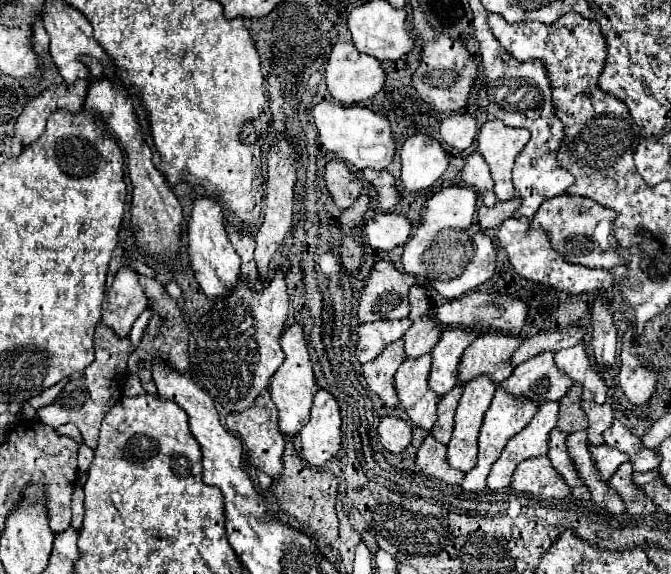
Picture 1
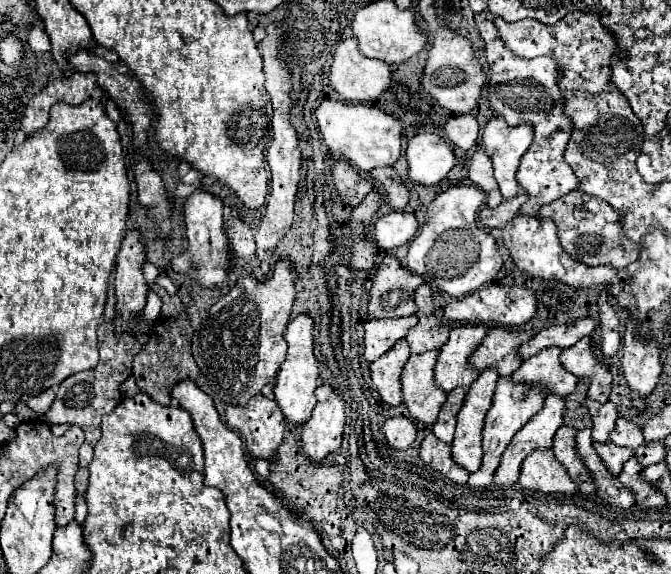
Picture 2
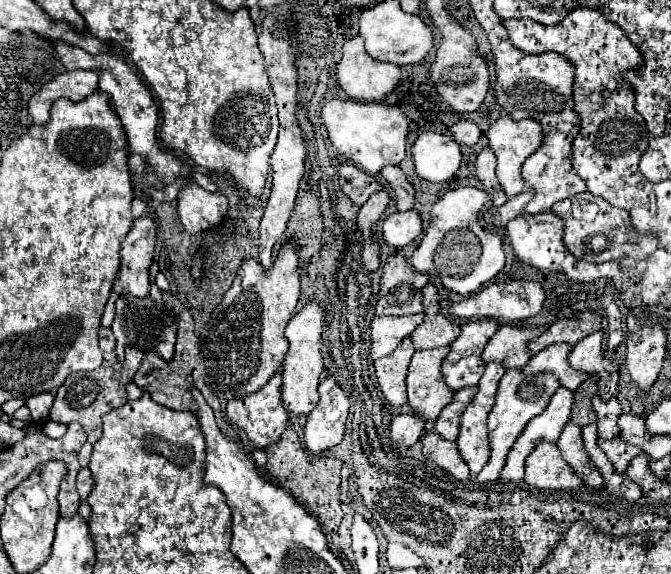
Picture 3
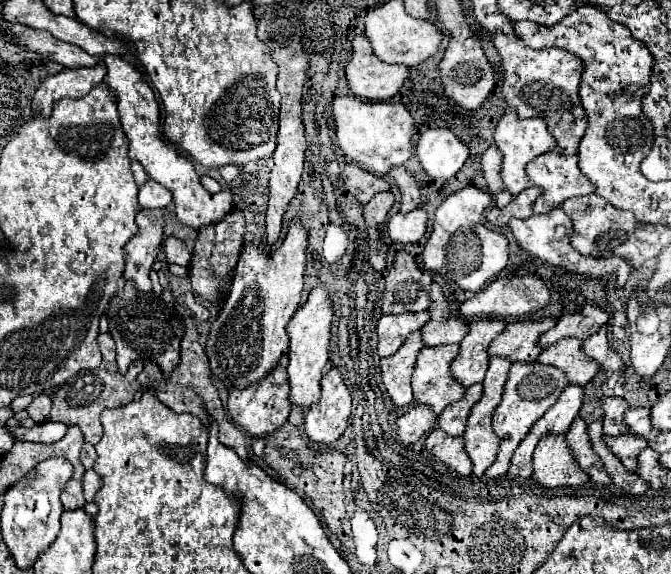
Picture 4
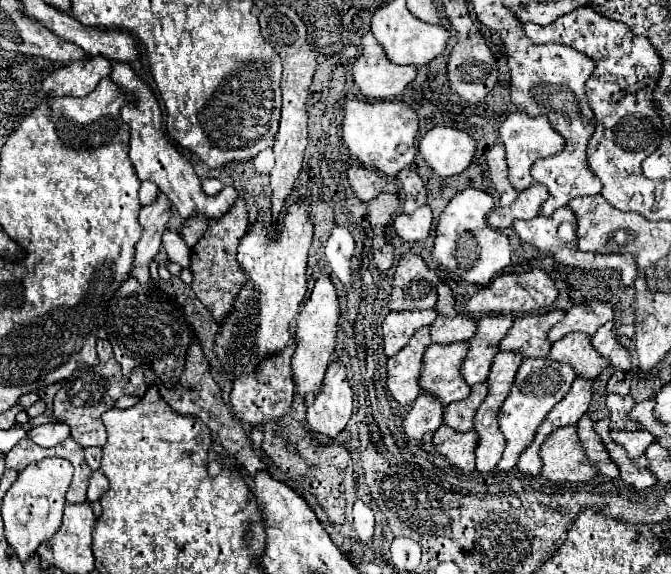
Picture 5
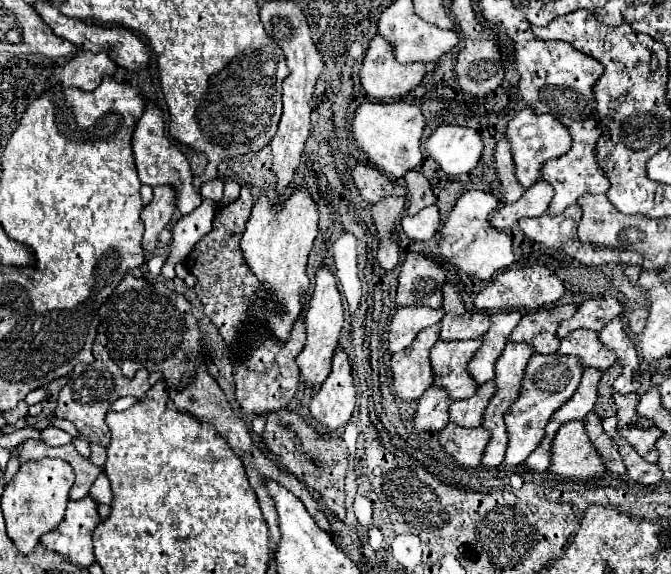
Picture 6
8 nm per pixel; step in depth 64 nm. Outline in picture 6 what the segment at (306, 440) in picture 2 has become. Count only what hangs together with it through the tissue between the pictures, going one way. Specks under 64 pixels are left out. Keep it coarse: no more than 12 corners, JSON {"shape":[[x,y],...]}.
{"shape":[[348,356],[332,372],[310,402],[312,418],[332,432],[352,416],[356,392]]}

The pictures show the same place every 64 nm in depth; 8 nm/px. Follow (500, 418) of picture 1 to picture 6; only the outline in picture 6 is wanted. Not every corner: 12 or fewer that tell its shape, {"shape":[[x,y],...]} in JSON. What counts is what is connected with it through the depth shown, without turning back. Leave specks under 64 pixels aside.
{"shape":[[534,354],[504,414],[504,466],[522,464],[574,394],[578,358]]}

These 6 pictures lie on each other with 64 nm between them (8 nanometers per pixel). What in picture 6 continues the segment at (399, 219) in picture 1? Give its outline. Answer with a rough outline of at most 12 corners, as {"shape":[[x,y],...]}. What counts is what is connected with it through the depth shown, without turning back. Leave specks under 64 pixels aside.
{"shape":[[428,206],[404,216],[400,228],[410,240],[430,240],[440,222]]}

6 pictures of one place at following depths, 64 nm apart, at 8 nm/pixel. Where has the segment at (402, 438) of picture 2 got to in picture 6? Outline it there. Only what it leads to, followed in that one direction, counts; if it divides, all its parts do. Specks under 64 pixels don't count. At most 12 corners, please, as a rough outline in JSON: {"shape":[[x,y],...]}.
{"shape":[[428,388],[418,398],[416,432],[442,430],[448,424],[444,390]]}

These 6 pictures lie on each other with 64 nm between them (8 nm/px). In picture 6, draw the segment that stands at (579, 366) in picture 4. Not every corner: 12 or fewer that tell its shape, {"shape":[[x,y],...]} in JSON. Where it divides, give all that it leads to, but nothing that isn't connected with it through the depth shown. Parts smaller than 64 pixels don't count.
{"shape":[[592,330],[560,340],[560,356],[576,356],[584,368],[606,370],[614,352]]}

